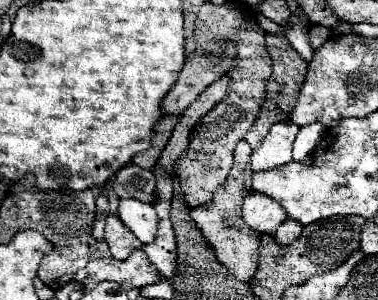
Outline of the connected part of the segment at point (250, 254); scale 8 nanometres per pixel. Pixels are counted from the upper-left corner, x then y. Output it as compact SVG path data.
M241 140L233 152L235 156L235 164L227 176L227 180L223 182L223 186L217 188L213 200L205 206L197 206L191 212L191 218L195 220L195 224L203 230L203 236L207 238L209 246L215 250L217 260L221 264L227 264L229 272L243 282L249 282L257 270L257 250L259 250L259 238L261 234L255 232L253 228L249 228L243 222L241 216L241 204L245 200L245 196L249 196L253 192L251 168L249 168L249 156L251 156L251 148L245 140Z

